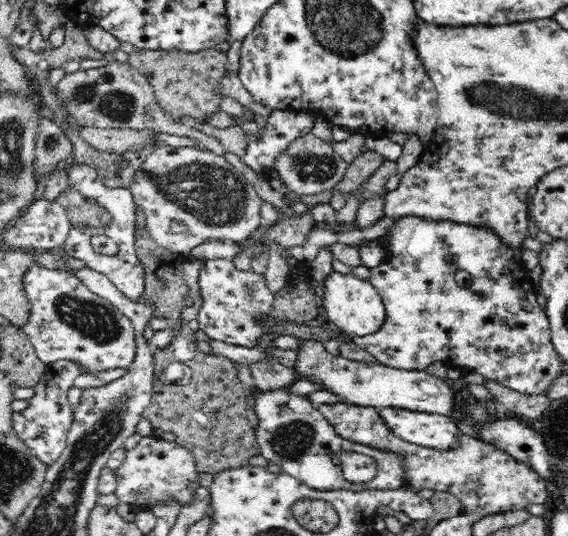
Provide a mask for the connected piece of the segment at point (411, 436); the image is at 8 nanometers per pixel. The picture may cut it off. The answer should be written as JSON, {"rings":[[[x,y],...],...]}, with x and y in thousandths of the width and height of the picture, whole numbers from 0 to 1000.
{"rings":[[[671,761],[665,767],[680,795],[710,823],[720,823],[741,834],[762,836],[768,840],[789,840],[808,830],[808,819],[817,815],[805,802],[805,780],[773,774],[768,771],[725,769],[713,761]]]}

